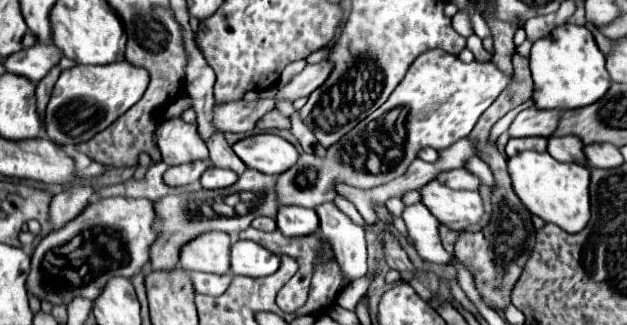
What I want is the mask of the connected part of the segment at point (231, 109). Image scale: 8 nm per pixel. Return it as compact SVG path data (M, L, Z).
M259 99L259 101L239 101L239 103L225 103L215 105L215 127L223 133L249 133L255 129L257 121L275 109L273 99Z

